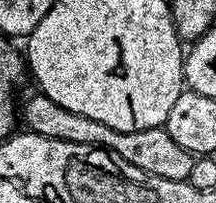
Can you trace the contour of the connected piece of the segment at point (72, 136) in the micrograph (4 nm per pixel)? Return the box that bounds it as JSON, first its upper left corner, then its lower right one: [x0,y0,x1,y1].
[20,92,195,182]

